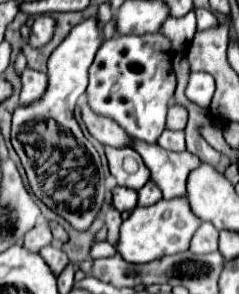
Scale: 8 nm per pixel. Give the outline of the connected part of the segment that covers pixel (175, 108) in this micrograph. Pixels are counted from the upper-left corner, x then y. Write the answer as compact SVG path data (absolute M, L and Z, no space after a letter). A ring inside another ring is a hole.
M171 105L169 113L167 113L167 129L173 131L181 131L187 125L187 109L183 105Z

